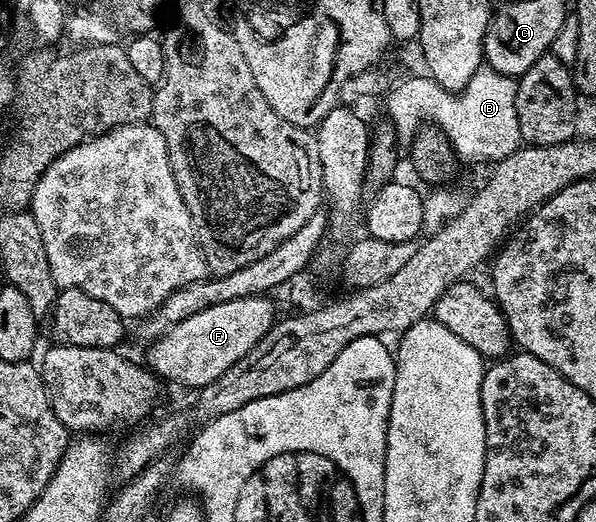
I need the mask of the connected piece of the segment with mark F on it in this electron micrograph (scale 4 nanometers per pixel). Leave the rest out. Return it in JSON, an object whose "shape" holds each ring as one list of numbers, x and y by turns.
{"shape":[[252,295,246,299,223,301,223,305,211,305,211,309,203,309,203,313,191,313,191,317,179,321,179,325,167,329,167,333,148,344,149,370,162,380,170,379,185,387,205,387,227,373,239,357,255,349,257,342,270,331,275,322,271,300,263,295]]}

